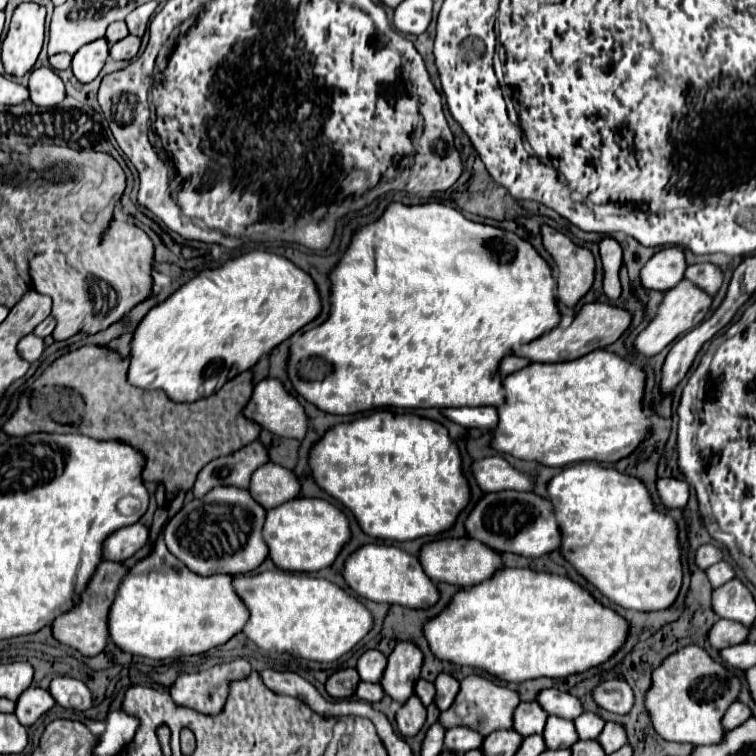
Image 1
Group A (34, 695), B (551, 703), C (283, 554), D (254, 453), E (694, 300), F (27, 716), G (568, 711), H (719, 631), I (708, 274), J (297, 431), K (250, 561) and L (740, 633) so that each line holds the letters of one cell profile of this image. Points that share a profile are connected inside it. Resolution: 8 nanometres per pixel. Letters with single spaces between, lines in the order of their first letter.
A F
B G
C
D
E
H L
I
J
K

